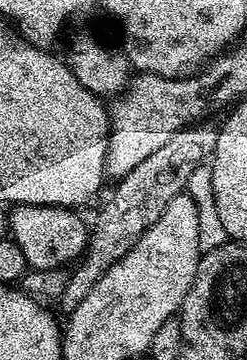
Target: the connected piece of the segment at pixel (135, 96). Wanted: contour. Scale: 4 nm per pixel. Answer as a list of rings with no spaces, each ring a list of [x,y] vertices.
[[[138,74],[126,85],[124,91],[108,104],[110,137],[106,151],[106,174],[117,182],[127,176],[148,154],[160,150],[172,134],[193,125],[206,108],[206,96],[198,78],[175,78]]]

